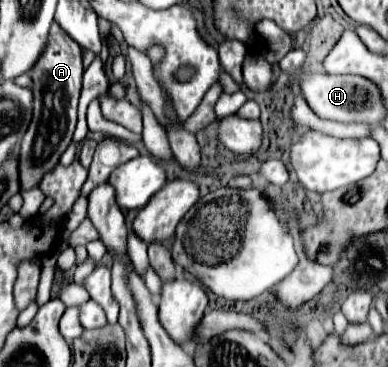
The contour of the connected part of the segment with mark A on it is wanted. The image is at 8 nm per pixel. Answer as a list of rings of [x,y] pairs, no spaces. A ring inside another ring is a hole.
[[[56,22],[50,28],[48,46],[30,76],[34,82],[34,116],[18,152],[20,190],[32,190],[40,186],[40,180],[46,176],[46,172],[52,172],[52,168],[58,164],[60,156],[72,142],[76,126],[76,108],[82,88],[82,50],[70,36],[60,32],[60,26]]]

